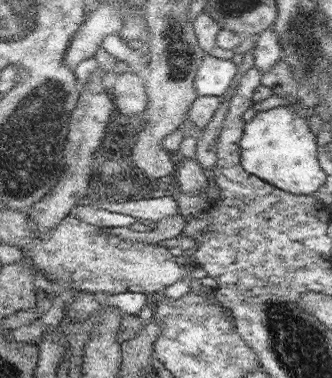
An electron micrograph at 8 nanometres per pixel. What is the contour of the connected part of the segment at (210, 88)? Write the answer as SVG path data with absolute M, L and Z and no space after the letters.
M207 53L197 72L194 87L199 95L221 96L227 92L238 69L238 59L219 59Z

